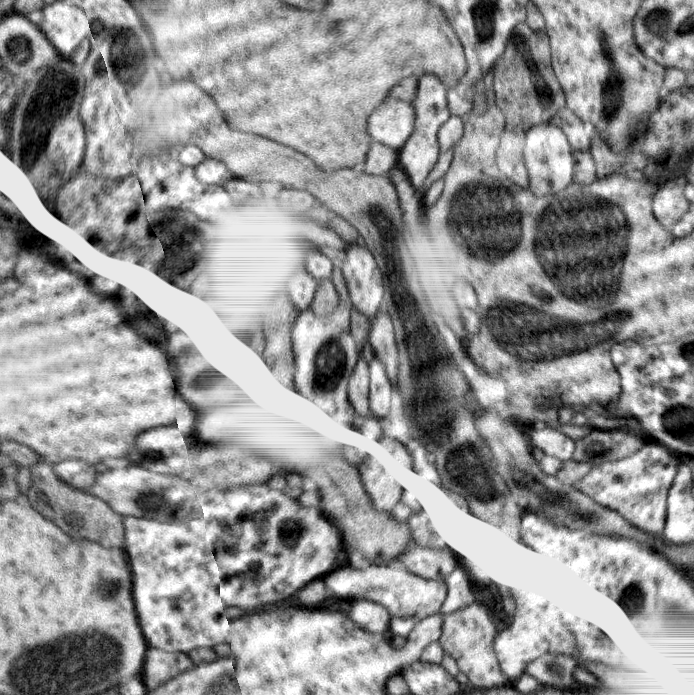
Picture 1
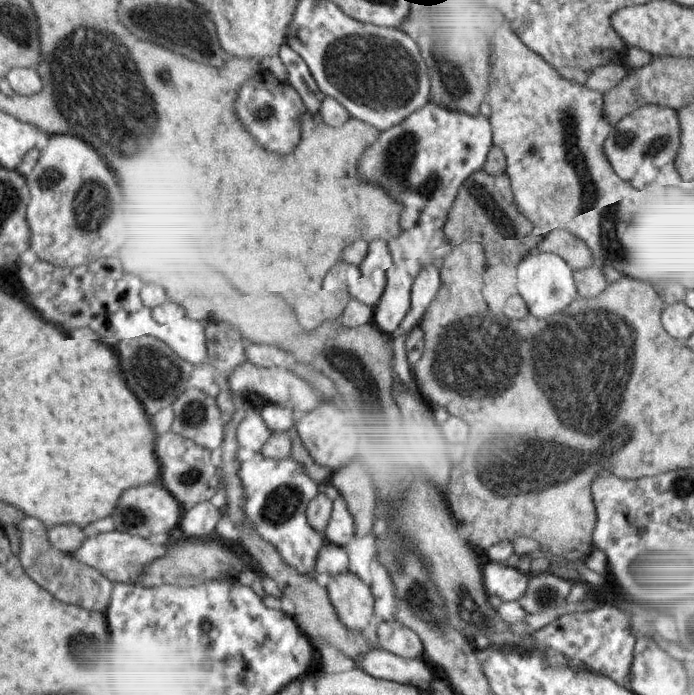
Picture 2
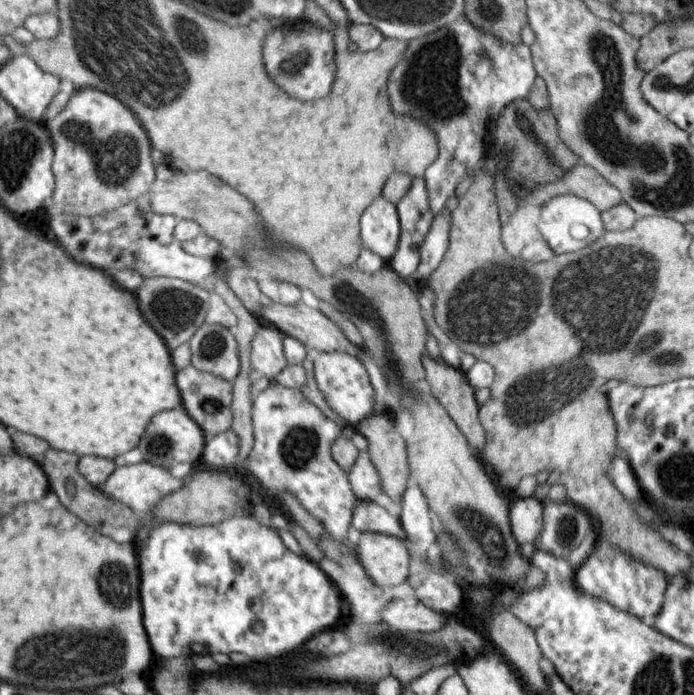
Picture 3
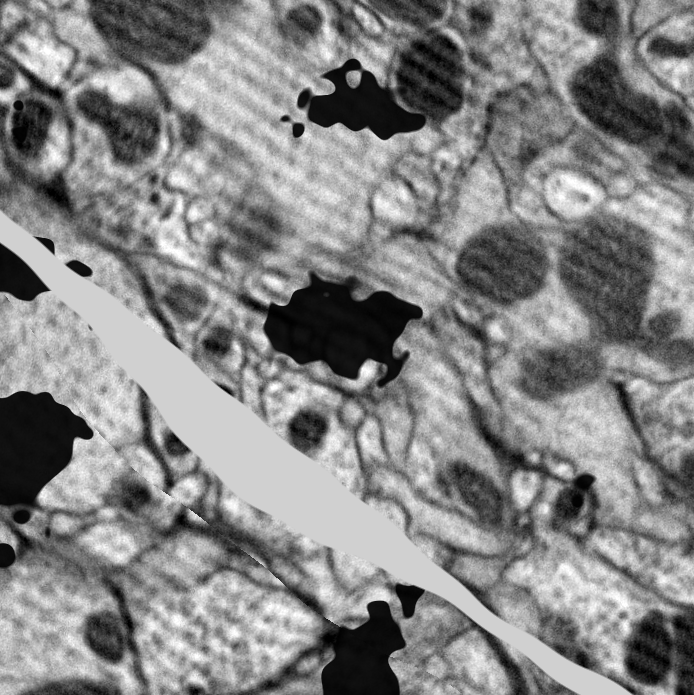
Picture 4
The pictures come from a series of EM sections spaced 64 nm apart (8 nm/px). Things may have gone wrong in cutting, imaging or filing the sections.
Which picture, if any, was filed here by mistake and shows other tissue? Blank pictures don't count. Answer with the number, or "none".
none

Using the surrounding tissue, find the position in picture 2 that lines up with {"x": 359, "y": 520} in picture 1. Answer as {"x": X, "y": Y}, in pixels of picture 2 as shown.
{"x": 326, "y": 628}

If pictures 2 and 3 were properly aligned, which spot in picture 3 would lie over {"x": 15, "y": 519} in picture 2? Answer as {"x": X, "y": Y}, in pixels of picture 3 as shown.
{"x": 53, "y": 453}

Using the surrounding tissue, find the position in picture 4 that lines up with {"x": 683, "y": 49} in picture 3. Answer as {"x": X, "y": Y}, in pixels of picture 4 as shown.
{"x": 680, "y": 8}

